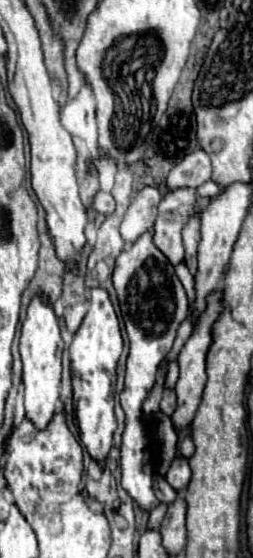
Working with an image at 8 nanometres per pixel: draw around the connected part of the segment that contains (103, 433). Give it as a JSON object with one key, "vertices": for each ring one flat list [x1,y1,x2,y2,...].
{"vertices":[[94,287,88,293,88,315,70,345,72,361,72,389,76,403,76,417,80,429,80,441,94,459,106,459,112,447,112,435,116,429,112,381,116,379,116,365,122,355,122,333,110,295,102,287]]}

